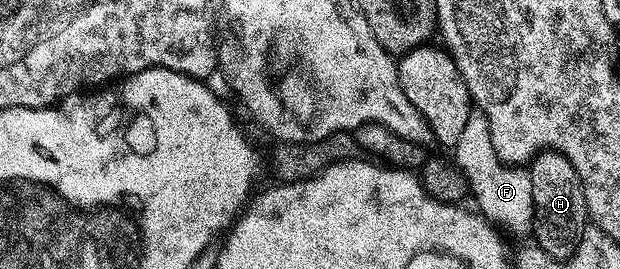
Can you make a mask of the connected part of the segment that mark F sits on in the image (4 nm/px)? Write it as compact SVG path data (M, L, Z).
M471 112L468 124L460 140L452 148L453 161L460 167L470 185L472 198L478 201L477 209L482 217L508 230L522 234L534 224L534 205L532 204L532 180L525 165L502 162L492 146L490 122L481 112Z

